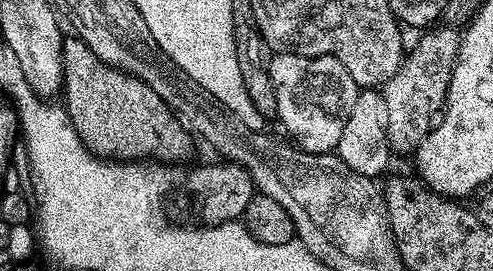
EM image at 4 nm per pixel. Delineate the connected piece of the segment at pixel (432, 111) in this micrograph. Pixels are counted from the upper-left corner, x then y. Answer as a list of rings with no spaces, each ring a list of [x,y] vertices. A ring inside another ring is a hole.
[[[437,25],[422,35],[425,36],[410,51],[408,48],[401,60],[401,68],[383,84],[381,91],[383,101],[387,101],[387,137],[394,152],[416,152],[429,135],[445,103],[453,62],[461,48],[462,32],[456,26]]]

